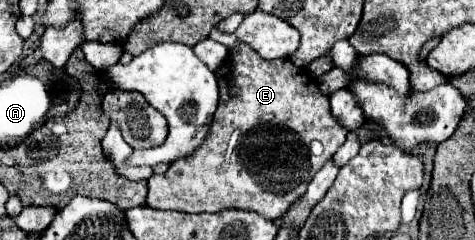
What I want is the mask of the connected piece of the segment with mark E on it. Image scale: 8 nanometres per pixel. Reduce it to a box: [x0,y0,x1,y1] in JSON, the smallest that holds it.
[147,42,347,220]

